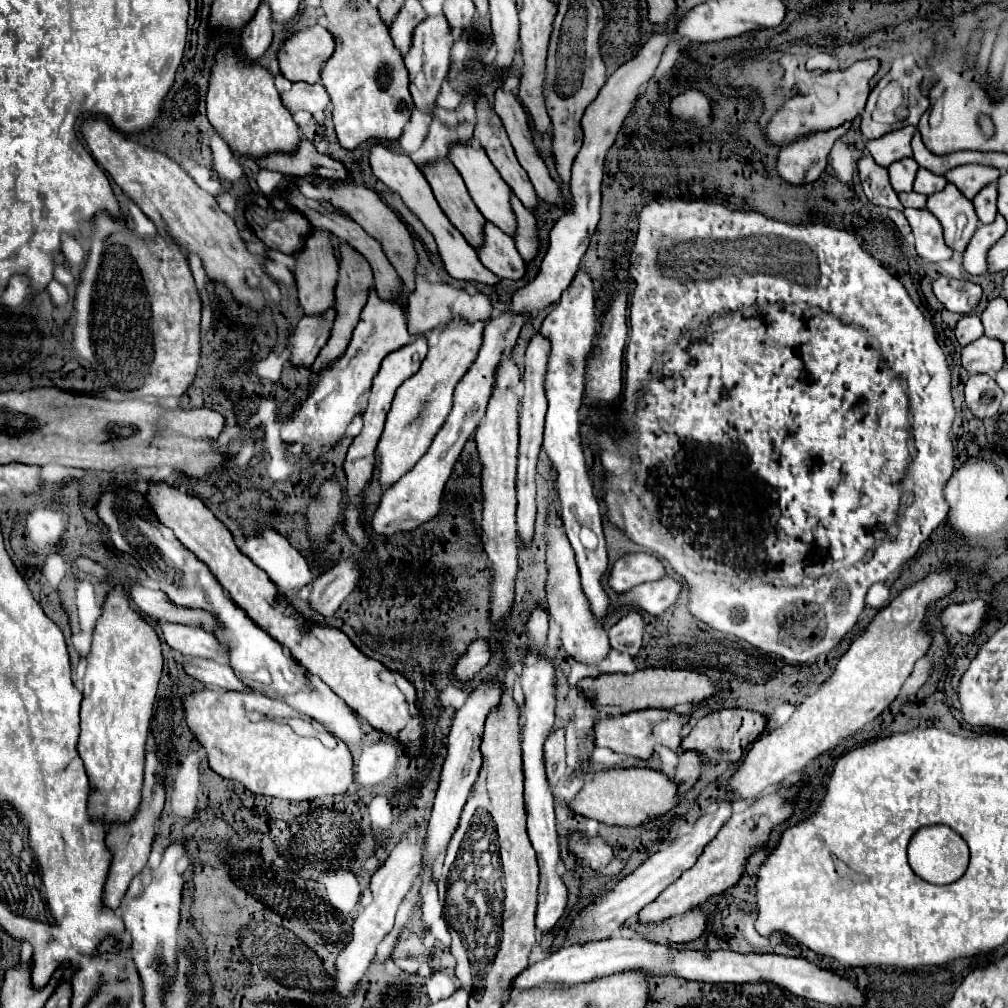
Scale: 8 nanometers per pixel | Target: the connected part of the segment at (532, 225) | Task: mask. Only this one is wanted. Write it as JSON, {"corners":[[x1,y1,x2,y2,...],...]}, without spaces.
{"corners":[[512,195,512,209,518,219,518,233,516,233,516,249,522,255,522,259,530,265,536,259,540,241,538,241,538,229,536,229,536,219,530,211,524,209,524,205,518,201,518,197]]}

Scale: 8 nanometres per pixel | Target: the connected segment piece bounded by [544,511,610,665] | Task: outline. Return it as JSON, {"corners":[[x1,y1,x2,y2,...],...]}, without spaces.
{"corners":[[552,511,546,523,546,565,548,565,548,611,552,615,552,619,562,627,562,645,564,651,586,665,598,665,602,659,606,659,610,645,608,645,608,635,604,631,604,627,598,623,598,619,592,615,590,607,588,607,588,599,580,587,580,573,576,567,576,557,574,551,568,543,568,537,564,533,562,527,562,519,560,513]]}

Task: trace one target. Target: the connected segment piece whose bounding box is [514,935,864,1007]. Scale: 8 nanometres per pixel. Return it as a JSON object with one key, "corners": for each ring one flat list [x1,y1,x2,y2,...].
{"corners":[[612,935,608,939,590,941,586,945,564,945,544,961,528,967,524,973,520,973,514,979,514,985,518,989,530,989,542,983,560,983,560,985,578,985,592,981,596,977,612,975,626,969,644,969,646,973,656,975,678,975,690,981,706,981,706,983,750,983,750,981,772,981,784,989,788,989,794,995,826,1003,832,1007,862,1007,864,995,858,987,852,985,852,981,846,975,840,975,832,969,822,969,806,959,798,957,782,957,782,955,740,955,734,951,690,951,690,949,674,949,660,943,650,943,646,939,634,937,622,937]]}

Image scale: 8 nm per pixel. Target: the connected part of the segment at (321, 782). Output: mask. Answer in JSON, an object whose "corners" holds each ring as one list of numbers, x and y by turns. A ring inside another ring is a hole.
{"corners":[[204,689,182,697,182,711,194,739,206,751,208,767,224,779,238,781,256,795,304,801,324,795,344,795,348,789,354,789,352,753,344,741,284,701,254,695,252,703,246,701,244,693],[294,719,310,721,314,731,310,735,298,735,290,727]]}

